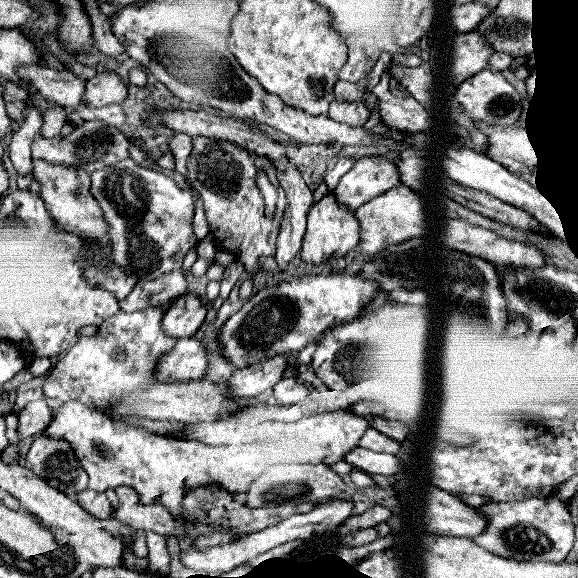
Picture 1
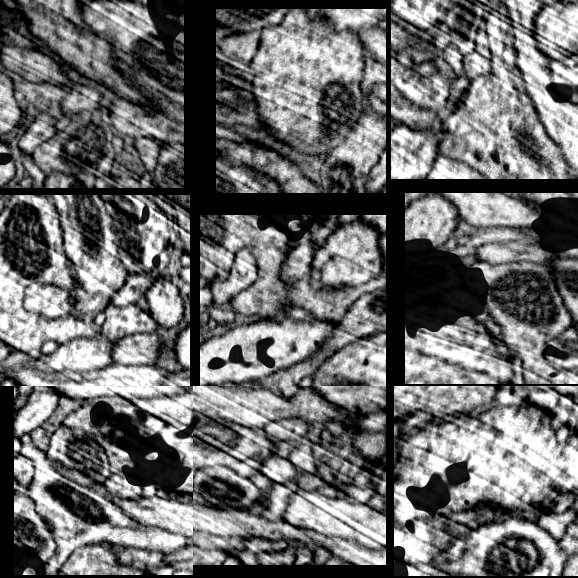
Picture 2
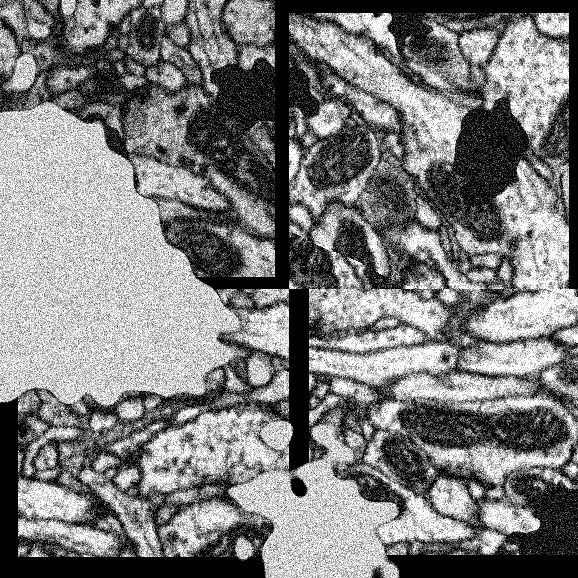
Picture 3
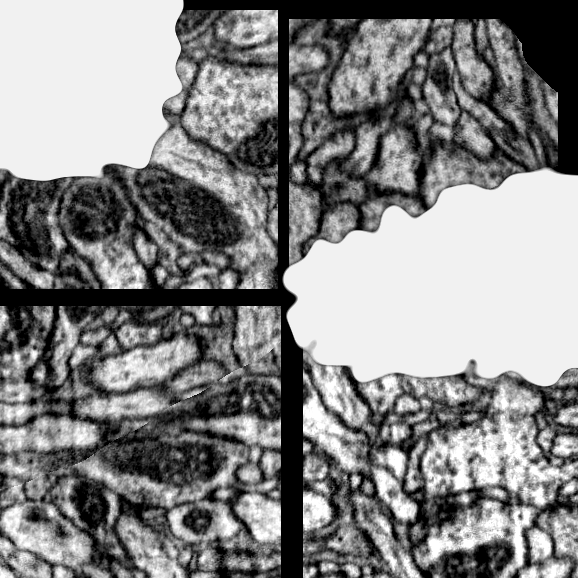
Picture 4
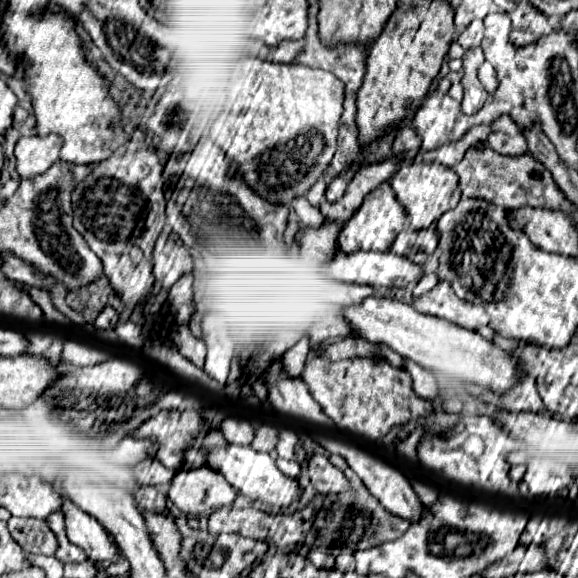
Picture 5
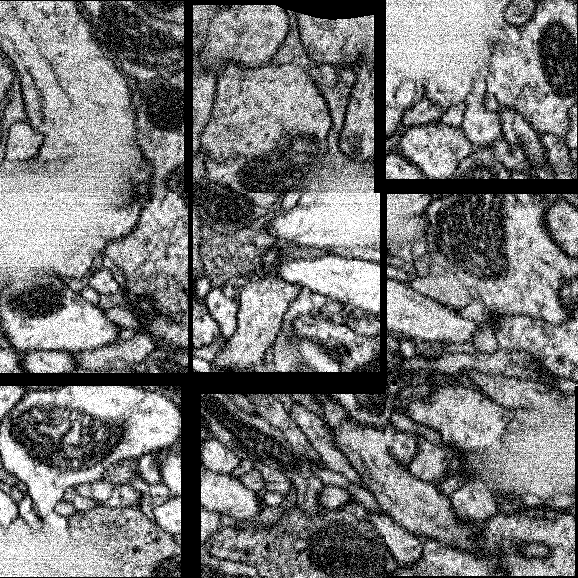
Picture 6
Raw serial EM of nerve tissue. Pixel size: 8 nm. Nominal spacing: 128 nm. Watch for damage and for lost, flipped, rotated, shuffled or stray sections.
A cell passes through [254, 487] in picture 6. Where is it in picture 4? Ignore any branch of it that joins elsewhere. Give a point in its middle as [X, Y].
[271, 462]

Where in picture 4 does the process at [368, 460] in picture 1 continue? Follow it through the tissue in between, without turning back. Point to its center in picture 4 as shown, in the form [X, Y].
[248, 474]

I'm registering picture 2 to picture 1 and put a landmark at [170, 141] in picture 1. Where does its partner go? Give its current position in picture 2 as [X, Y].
[152, 145]

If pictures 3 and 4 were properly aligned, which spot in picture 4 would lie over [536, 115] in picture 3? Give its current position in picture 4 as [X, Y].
[241, 119]

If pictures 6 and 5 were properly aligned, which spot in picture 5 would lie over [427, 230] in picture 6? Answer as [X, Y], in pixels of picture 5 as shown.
[420, 245]

